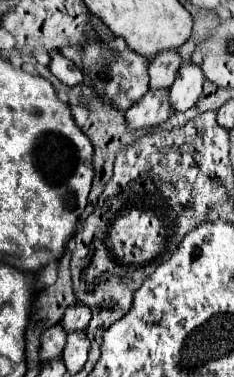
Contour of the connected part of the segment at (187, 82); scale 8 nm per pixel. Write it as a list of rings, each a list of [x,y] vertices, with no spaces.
[[[184,63],[178,71],[178,77],[170,89],[170,99],[172,99],[172,109],[174,111],[186,111],[190,109],[198,97],[202,95],[204,87],[204,73],[198,65],[194,63]]]

